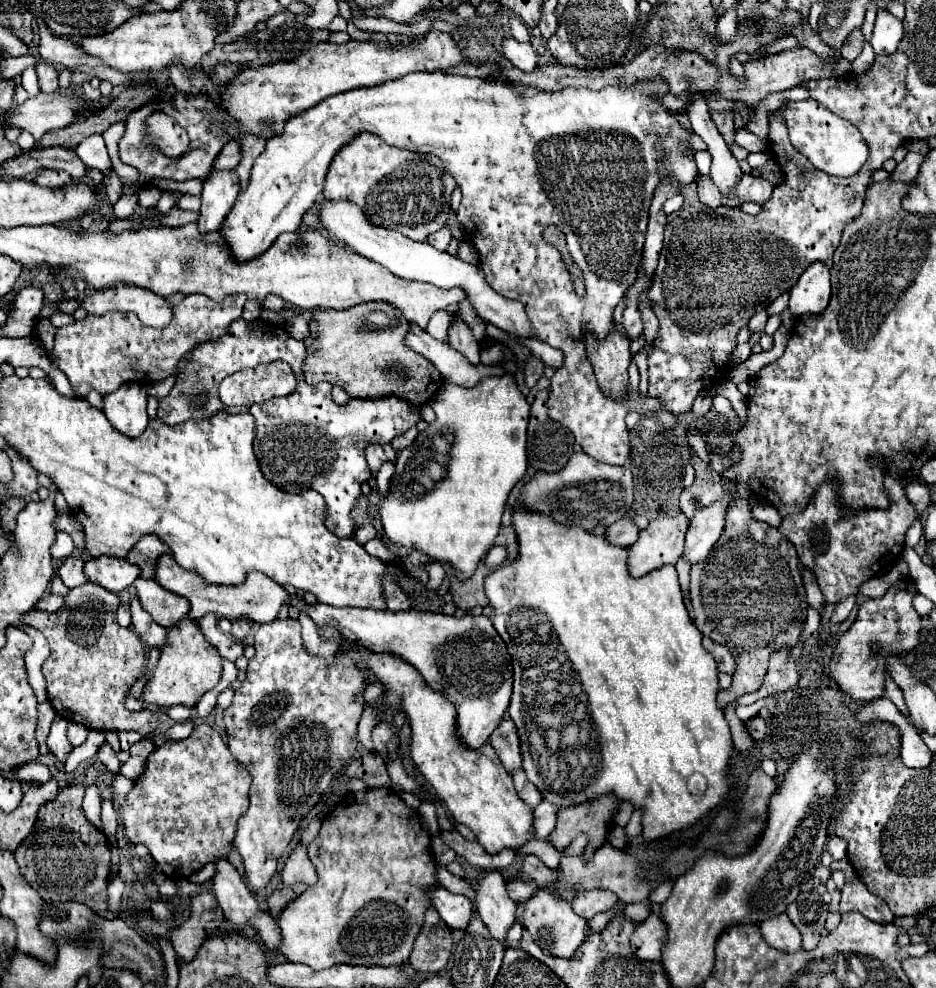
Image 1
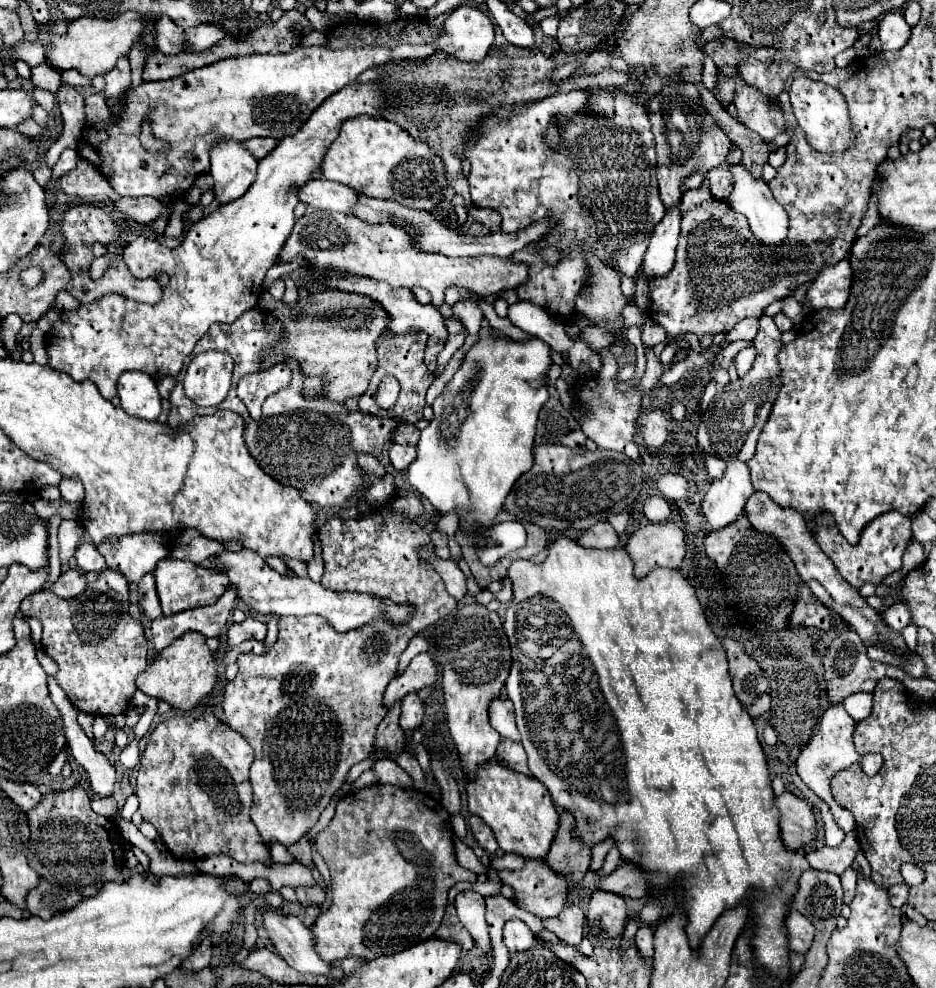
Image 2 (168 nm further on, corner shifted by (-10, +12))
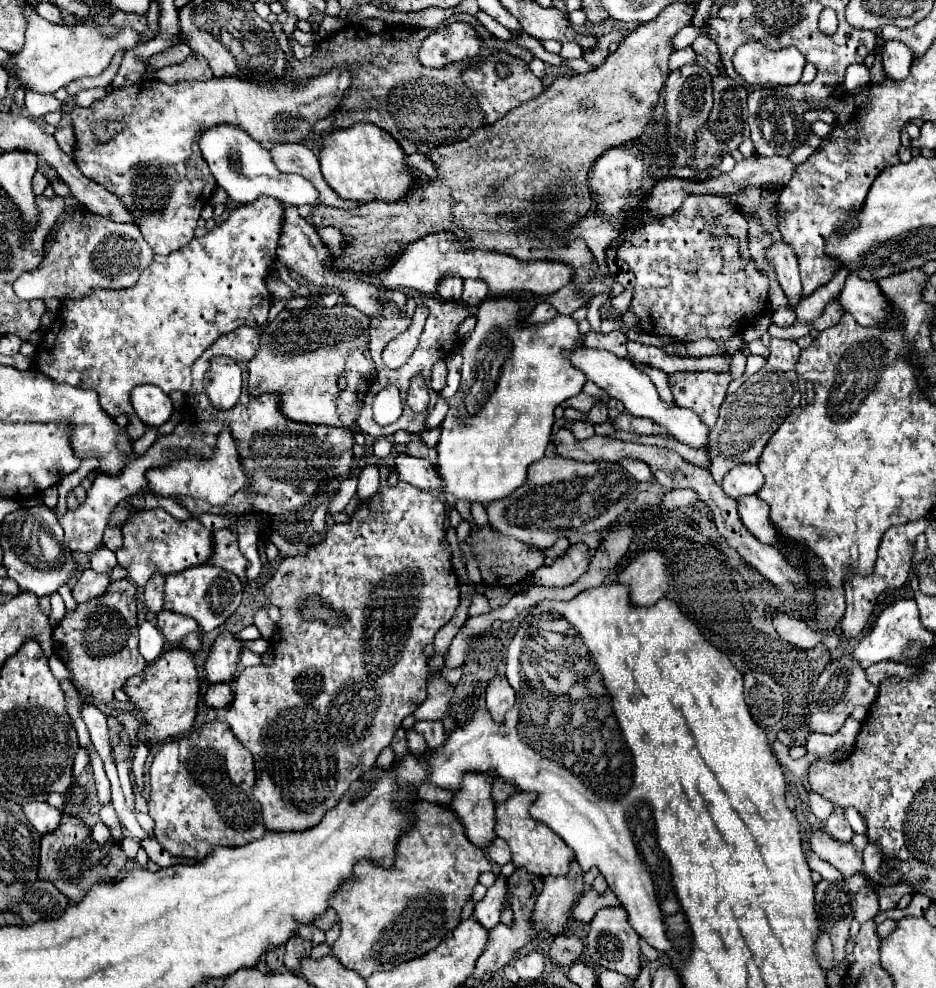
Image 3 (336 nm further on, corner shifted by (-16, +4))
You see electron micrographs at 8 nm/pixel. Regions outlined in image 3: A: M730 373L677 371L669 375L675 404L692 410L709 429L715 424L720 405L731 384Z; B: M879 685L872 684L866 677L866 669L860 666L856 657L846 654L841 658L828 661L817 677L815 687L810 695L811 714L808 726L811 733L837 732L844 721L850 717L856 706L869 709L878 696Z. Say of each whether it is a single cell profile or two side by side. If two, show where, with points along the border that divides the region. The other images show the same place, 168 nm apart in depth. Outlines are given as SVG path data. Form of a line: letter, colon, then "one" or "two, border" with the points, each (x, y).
A: one
B: one

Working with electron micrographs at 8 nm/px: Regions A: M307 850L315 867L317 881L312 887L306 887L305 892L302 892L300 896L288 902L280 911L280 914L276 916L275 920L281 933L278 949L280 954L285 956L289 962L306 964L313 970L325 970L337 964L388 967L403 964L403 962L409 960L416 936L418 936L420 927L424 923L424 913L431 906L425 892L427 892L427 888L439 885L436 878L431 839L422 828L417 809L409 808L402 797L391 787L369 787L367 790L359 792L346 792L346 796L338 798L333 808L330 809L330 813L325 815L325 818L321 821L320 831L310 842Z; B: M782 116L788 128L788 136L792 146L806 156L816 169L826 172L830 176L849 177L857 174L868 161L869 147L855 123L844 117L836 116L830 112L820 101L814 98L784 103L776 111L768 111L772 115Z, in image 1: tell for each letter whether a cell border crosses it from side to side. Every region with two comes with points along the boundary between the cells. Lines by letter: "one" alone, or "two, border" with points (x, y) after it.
A: one
B: one

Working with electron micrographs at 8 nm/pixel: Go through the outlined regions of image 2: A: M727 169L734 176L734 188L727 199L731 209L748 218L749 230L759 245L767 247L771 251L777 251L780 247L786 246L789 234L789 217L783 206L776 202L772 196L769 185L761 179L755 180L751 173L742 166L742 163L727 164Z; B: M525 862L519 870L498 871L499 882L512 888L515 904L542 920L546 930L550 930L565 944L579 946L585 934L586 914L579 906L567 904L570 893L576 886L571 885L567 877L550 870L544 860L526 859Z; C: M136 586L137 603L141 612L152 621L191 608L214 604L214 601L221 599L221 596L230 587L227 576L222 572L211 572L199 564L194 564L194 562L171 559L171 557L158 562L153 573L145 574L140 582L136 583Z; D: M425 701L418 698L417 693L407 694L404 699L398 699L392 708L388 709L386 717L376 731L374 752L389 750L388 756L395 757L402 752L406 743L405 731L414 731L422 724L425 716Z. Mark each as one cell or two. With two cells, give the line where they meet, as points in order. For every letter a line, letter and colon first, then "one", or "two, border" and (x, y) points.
A: one
B: two, border (567, 904), (558, 915), (547, 917), (543, 921)
C: two, border (153, 573), (157, 598), (163, 615)
D: two, border (403, 699), (400, 706), (398, 723), (404, 731)

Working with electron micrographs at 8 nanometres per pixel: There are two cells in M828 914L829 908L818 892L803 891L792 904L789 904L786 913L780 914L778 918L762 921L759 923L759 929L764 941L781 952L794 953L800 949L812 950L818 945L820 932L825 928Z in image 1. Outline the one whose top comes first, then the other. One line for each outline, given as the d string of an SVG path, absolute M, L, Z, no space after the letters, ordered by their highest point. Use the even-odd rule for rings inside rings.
M815 890L800 892L798 898L786 908L788 919L802 936L803 950L812 950L818 945L820 932L825 928L829 908Z
M785 913L778 918L762 921L759 929L764 941L776 950L794 953L801 949L802 936Z

